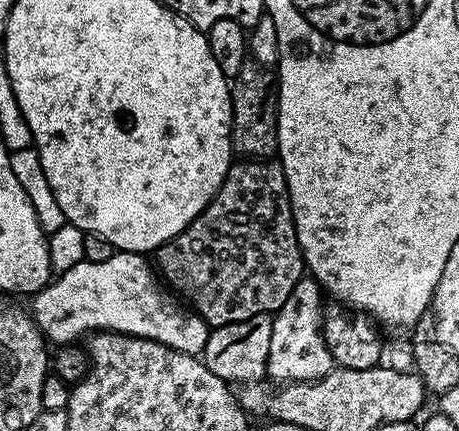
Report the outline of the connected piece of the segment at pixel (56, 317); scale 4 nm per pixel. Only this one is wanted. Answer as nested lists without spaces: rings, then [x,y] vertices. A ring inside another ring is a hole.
[[[117,251],[113,255],[113,259],[105,259],[105,263],[83,260],[73,266],[71,270],[58,274],[51,284],[30,298],[29,312],[36,327],[42,331],[48,342],[55,341],[56,346],[70,345],[88,335],[94,335],[100,331],[110,331],[112,333],[128,333],[130,337],[148,337],[182,353],[202,354],[209,332],[207,322],[198,313],[188,311],[178,296],[168,292],[164,282],[157,276],[152,262],[150,265],[147,260],[148,258],[141,253]]]

